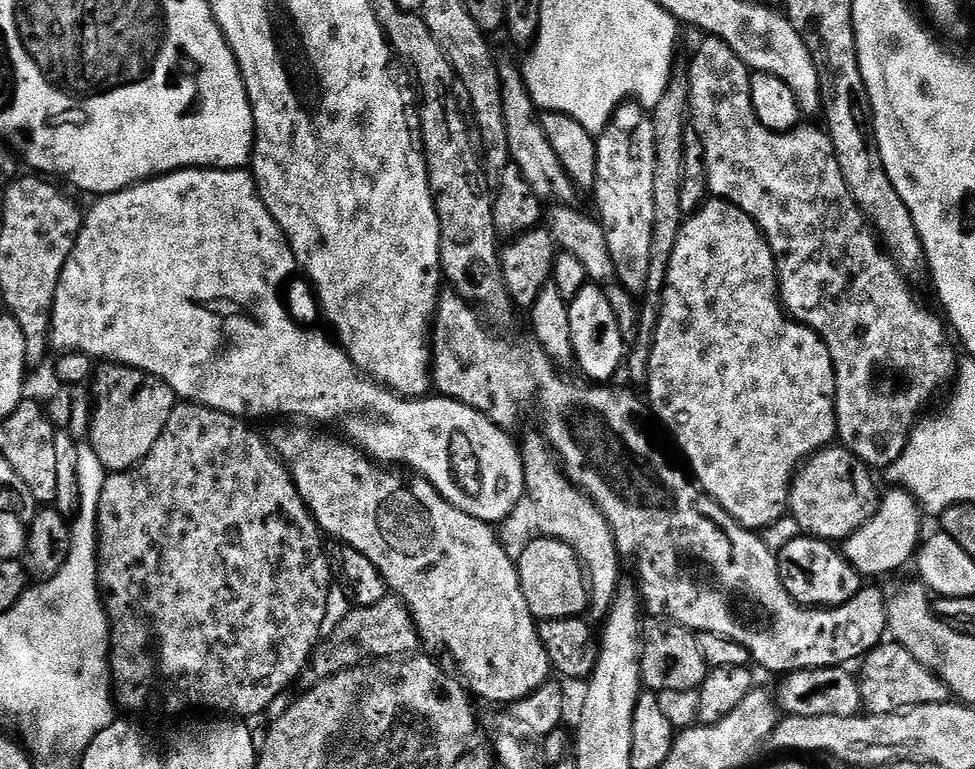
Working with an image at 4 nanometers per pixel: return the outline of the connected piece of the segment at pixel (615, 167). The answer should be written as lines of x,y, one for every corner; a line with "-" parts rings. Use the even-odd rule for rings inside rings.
625,102
612,121
599,133
596,208
605,230
606,243
616,267
615,277
626,291
639,294
648,286
650,250
654,242
654,172
656,170
656,127
649,109

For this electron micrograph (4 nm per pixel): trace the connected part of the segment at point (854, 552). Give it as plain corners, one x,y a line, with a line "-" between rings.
896,486
891,491
893,492
889,496
887,493
883,497
876,516
870,518
866,526
854,530
854,534
850,534
842,544
844,556
855,565
864,578
898,571
907,560
909,563
915,557
922,543
920,531
924,528
925,517
922,515
921,503
903,488

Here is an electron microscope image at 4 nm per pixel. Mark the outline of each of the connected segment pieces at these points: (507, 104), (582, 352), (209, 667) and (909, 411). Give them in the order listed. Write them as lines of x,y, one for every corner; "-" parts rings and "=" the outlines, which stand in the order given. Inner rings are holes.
506,62
500,64
500,81
502,82
502,114
506,130
507,155
511,163
522,170
522,178
530,182
530,190
539,196
541,201
559,202
561,205
575,205
578,189
575,182
566,174
558,154
554,154
554,146
550,146
550,138
546,138
541,109
537,108
534,98
530,98
530,90
524,81
524,73
519,67
=
589,282
568,305
570,314
570,338
574,346
574,360
585,372
583,375
592,382
608,382
624,360
626,345
618,326
610,296
603,287
=
181,403
172,417
171,424
168,425
168,429
160,436
148,458
141,464
137,464
129,472
114,472
105,479
104,490
100,495
100,511
98,513
98,574
102,579
103,587
106,589
106,611
114,621
114,645
110,650
110,666
114,671
114,688
117,692
119,703
121,700
132,712
165,712
168,716
180,716
183,712
194,711
195,708
209,708
212,714
223,714
228,718
260,716
299,676
301,679
302,673
307,669
314,653
317,651
318,645
321,643
322,633
324,632
323,620
326,618
327,612
327,599
330,598
331,588
334,585
334,579
332,579
332,572
334,576
333,557
330,555
330,552
328,554
327,550
324,549
326,537
316,525
312,511
300,496
300,491
297,490
295,482
292,481
291,472
289,472
283,460
272,451
267,439
263,435
259,436
254,429
247,428
247,426
252,427
245,423
241,417
231,416
228,412
219,412
213,408
206,407
204,404
=
708,36
700,44
700,49
696,52
696,57
692,60
692,66
686,70
688,76
688,106
690,109
690,124
696,127
696,132
700,135
700,140
704,143
704,165
703,171
706,173
706,183
709,193
713,197
729,200
734,206
738,206
743,212
755,220
761,232
768,238
768,245
772,247
773,254
778,257
778,283
780,285
781,301
792,319
799,324
804,324
808,328
820,335
828,343
828,349
832,354
832,361
836,367
836,431
843,447
848,448
858,459
863,460
869,468
873,470
887,470
892,464
897,463
900,456
907,448
908,435
921,419
924,407
936,396
936,391
957,375
958,359
956,360
956,348
953,337
950,335
950,328
943,319
940,320
928,308
923,308
916,301
916,296
912,293
912,288
908,285
909,277
900,271
900,268
892,259
891,255
882,247
873,227
868,223
863,210
856,204
852,192
848,188
846,178
842,174
842,166
836,157
836,151
831,139
823,138
819,140
816,132
812,128
797,126
790,132
772,132
758,118
754,110
752,101
752,78
753,73
722,42
717,36

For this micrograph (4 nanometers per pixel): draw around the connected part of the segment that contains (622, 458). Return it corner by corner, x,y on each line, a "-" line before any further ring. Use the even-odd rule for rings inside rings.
444,290
440,293
440,302
436,306
434,317
434,331
432,334
432,346
434,355
432,358
432,383
435,391
441,396
449,396
451,400
462,402
474,410
478,410
483,416
489,416
498,427
505,430
515,429
515,424
520,420
520,404
536,404
536,412
540,415
539,427
542,435
548,441
553,452
556,453
563,469
568,474
568,479
581,488
589,498
602,510
604,517
608,519
612,526
612,533
616,538
616,547
620,549
621,557
637,556
640,559
640,584
638,591
642,597
642,604
645,609
653,612
653,617
663,618
673,624
681,624
684,628
691,628
693,632
699,634
709,632
730,638
734,642
744,644
746,650
750,650
753,661
761,664
768,672
780,672
787,674
798,670
810,670
811,668
838,668
851,665
851,660
855,662
863,661
864,657
873,648
879,648
888,632
888,602
889,597
884,596
880,588
861,587
857,596
850,598
850,602
839,604
836,608
808,608
804,604
798,603
792,598
780,577
780,561
777,553
768,548
766,542
753,529
743,528
738,521
732,517
716,500
713,500
699,484
690,479
689,473
683,467
679,468
666,453
660,449
660,444
652,440
652,428
648,425
650,421
650,408
643,399
640,400
628,388
608,388
612,386
593,386
583,379
571,380
568,376
563,376
561,369
552,363
539,341
535,338
529,340
507,340
504,336
495,336
491,332
493,329
482,319
481,313
467,300
463,300
455,290

